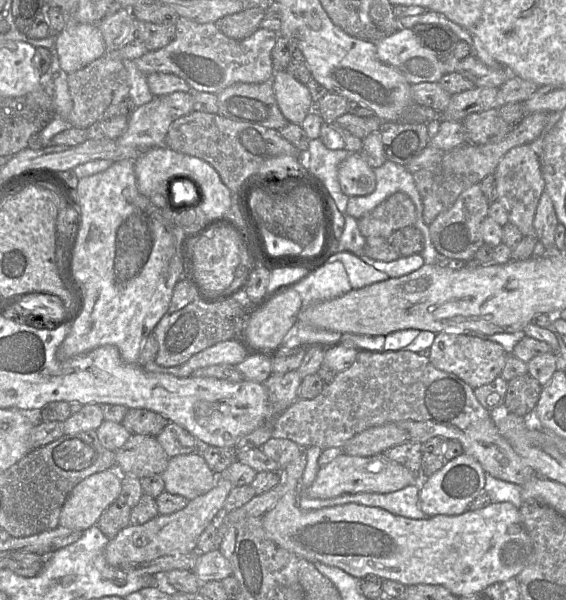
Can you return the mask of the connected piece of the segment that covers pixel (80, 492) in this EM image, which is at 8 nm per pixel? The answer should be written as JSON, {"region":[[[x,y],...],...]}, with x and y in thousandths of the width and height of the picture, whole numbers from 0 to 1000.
{"region":[[[191,782],[138,805],[117,830],[104,875],[143,887],[171,870],[180,855],[212,827],[214,790]]]}

